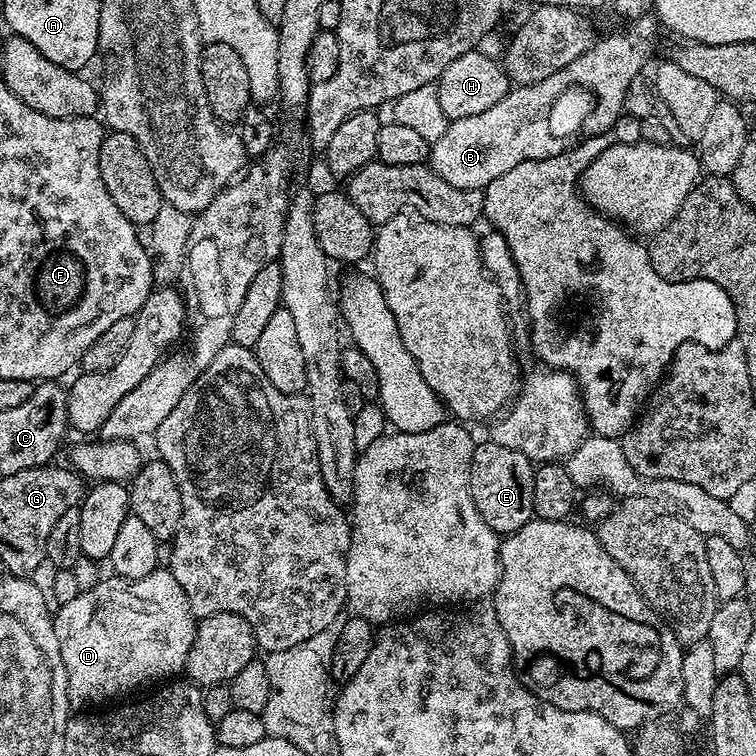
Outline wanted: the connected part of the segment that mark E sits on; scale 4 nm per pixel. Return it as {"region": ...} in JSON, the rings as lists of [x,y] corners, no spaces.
{"region":[[[493,442],[477,443],[468,471],[468,489],[478,514],[498,534],[522,530],[534,518],[534,464],[518,450]]]}

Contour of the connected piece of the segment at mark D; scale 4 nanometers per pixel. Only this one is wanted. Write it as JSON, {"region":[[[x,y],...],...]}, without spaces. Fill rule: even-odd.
{"region":[[[157,570],[137,580],[125,580],[123,576],[115,574],[109,577],[109,580],[108,577],[101,579],[95,589],[80,592],[70,598],[70,602],[60,604],[54,612],[58,650],[62,654],[62,666],[66,670],[68,708],[72,710],[100,706],[115,701],[120,698],[115,696],[120,696],[131,688],[140,688],[151,680],[164,682],[175,677],[172,676],[175,672],[183,673],[190,646],[194,644],[198,618],[190,610],[186,590],[178,586],[178,578],[174,578],[172,571]]]}

